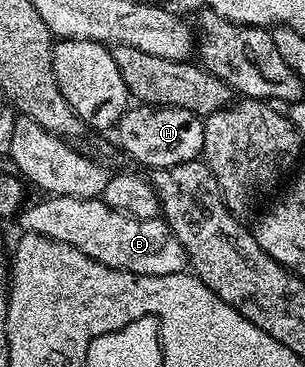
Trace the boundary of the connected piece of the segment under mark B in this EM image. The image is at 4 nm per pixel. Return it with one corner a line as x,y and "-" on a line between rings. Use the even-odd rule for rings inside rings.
49,196
41,199
45,200
30,208
25,206
20,209
19,221
21,220
25,232
34,232
69,244
92,260
97,260
108,268
116,268
118,272
134,272
136,276
162,276
186,271
187,257
183,246
164,219
137,219
136,222
131,222
131,215
121,218
121,213
113,214
113,208
107,210
107,203
101,198
88,200
74,196
-
105,212
121,220
119,228
115,228
115,236
113,228
109,228
109,238
105,238

